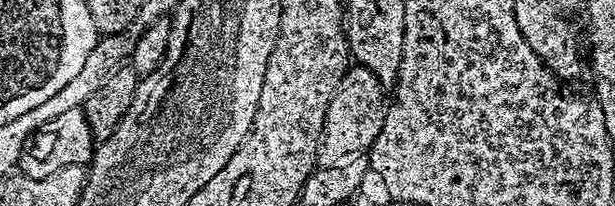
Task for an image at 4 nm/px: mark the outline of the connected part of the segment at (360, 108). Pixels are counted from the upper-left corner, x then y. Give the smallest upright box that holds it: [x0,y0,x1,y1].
[317,66,388,167]

